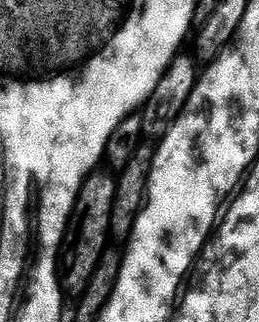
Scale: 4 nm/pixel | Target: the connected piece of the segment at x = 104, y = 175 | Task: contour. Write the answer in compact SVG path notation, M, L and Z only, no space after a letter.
M103 170L90 171L85 177L71 211L71 219L67 222L63 243L59 246L59 285L68 296L78 297L83 294L89 285L89 277L93 277L93 269L97 269L97 261L101 261L101 253L105 253L112 238L111 218L113 201L117 197L117 178L110 170Z

